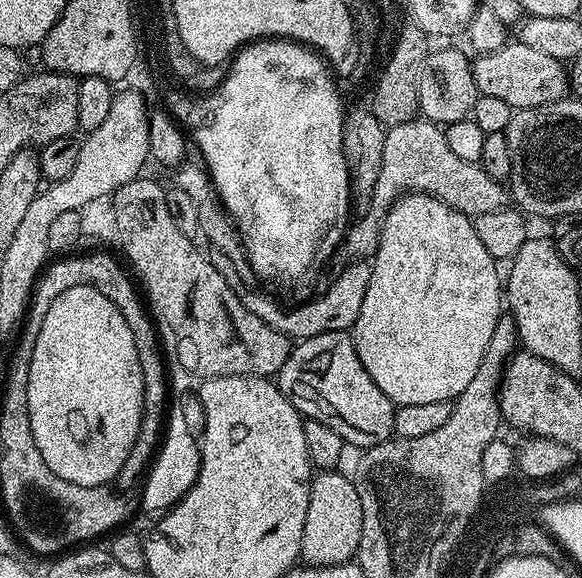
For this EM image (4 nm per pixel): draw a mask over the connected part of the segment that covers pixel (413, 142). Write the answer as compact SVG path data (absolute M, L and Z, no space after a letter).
M416 119L409 125L402 124L401 127L394 128L394 132L386 134L384 139L384 159L380 159L380 175L376 175L376 187L372 187L370 201L364 207L363 213L366 214L355 225L353 222L344 234L344 240L340 246L343 262L349 263L373 258L374 252L376 252L380 243L380 231L388 211L394 206L399 197L407 193L427 193L432 195L436 199L448 203L448 207L460 211L464 216L471 219L485 215L488 211L500 211L507 208L508 205L508 189L503 182L492 179L492 175L488 175L488 171L484 171L479 162L460 159L460 155L456 155L452 151L452 147L448 147L448 139L443 126L436 125L434 122L425 119Z

